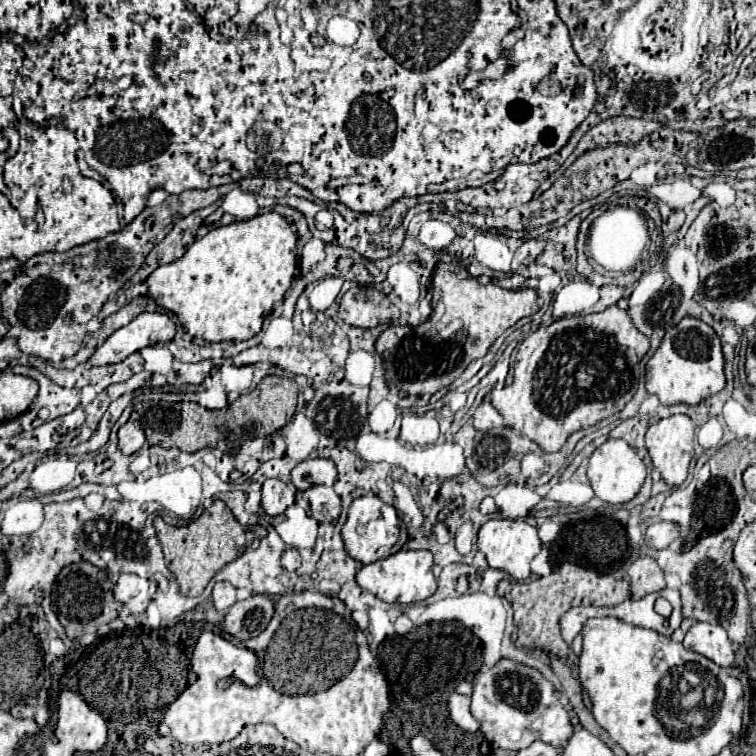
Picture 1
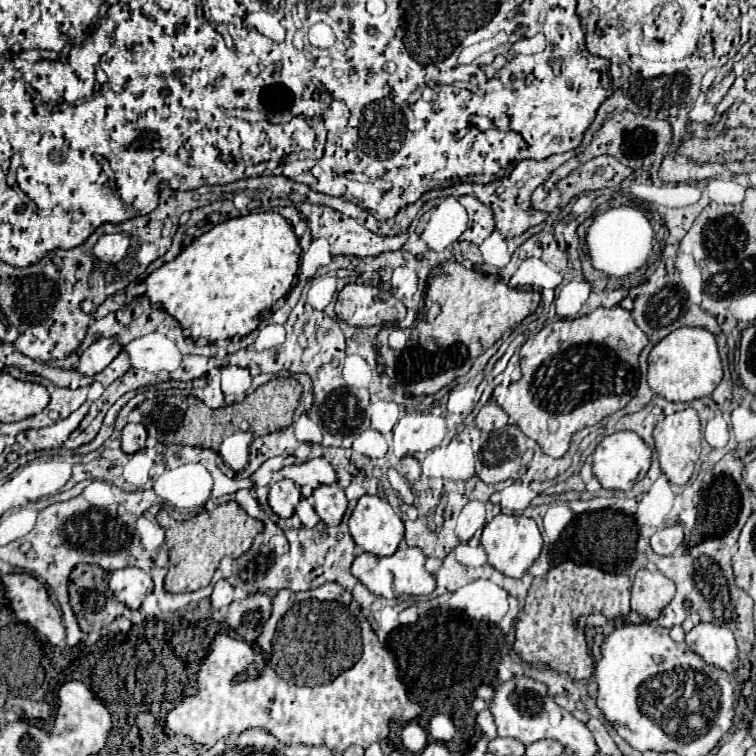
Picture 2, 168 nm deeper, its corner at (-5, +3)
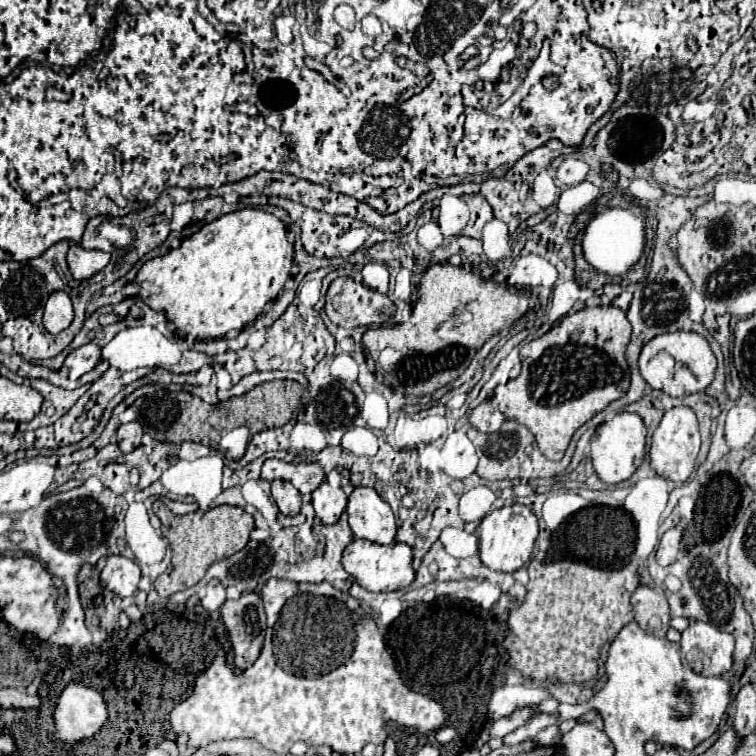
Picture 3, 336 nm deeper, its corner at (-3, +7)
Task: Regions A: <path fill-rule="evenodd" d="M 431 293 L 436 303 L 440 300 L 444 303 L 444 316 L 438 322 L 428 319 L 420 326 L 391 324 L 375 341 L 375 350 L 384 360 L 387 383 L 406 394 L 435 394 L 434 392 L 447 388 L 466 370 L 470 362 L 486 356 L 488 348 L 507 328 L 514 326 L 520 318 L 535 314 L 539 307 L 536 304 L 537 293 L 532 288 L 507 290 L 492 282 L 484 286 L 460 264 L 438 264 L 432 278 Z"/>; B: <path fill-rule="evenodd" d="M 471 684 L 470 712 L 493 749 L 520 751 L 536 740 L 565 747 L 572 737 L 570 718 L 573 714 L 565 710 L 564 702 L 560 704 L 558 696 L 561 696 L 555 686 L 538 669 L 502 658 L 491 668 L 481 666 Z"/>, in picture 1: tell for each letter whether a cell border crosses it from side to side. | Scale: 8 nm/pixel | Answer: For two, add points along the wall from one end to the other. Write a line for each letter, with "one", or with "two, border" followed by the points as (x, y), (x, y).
A: one
B: one

